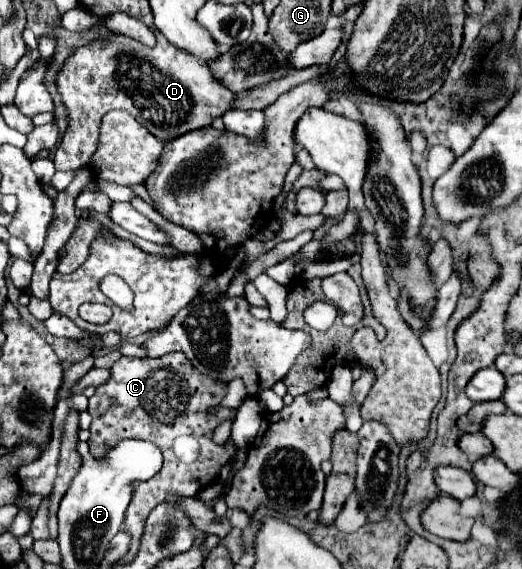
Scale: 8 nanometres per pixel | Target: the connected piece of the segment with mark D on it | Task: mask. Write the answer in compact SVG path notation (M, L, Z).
M157 29L155 37L155 47L147 47L127 35L113 33L113 37L95 39L71 51L55 79L67 109L67 131L53 159L57 171L79 169L89 163L97 147L101 117L111 109L129 111L161 141L207 127L213 117L231 109L235 93L215 81L207 63L199 63L191 53L167 43Z

